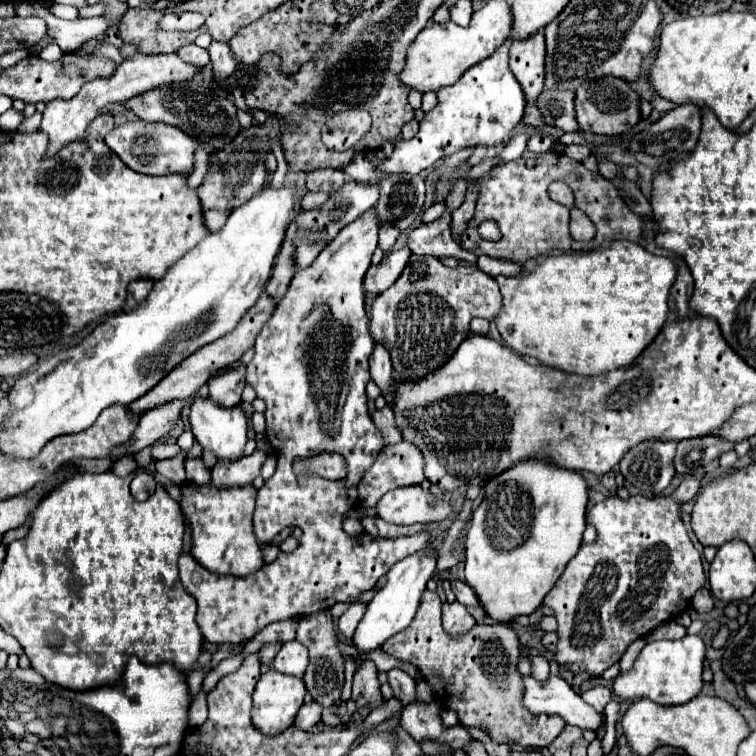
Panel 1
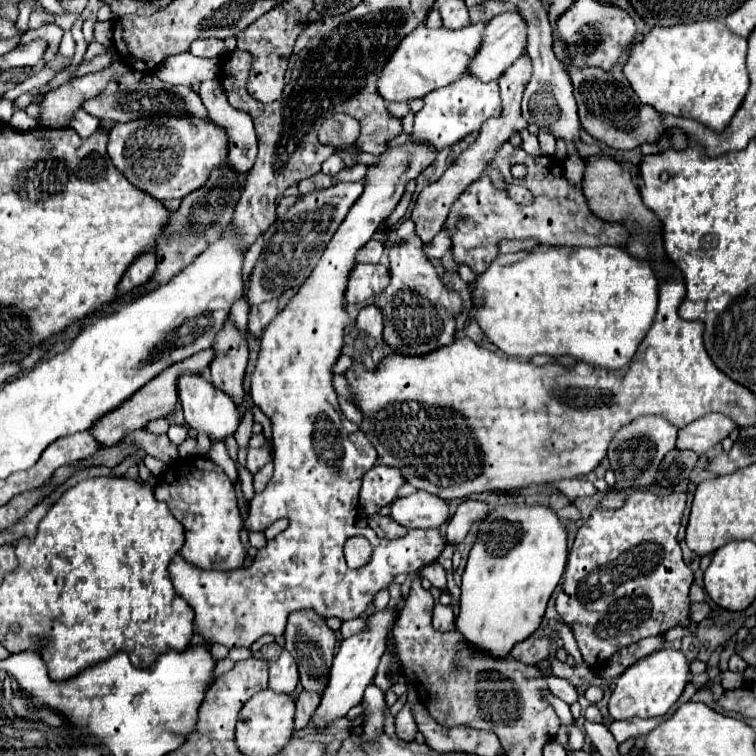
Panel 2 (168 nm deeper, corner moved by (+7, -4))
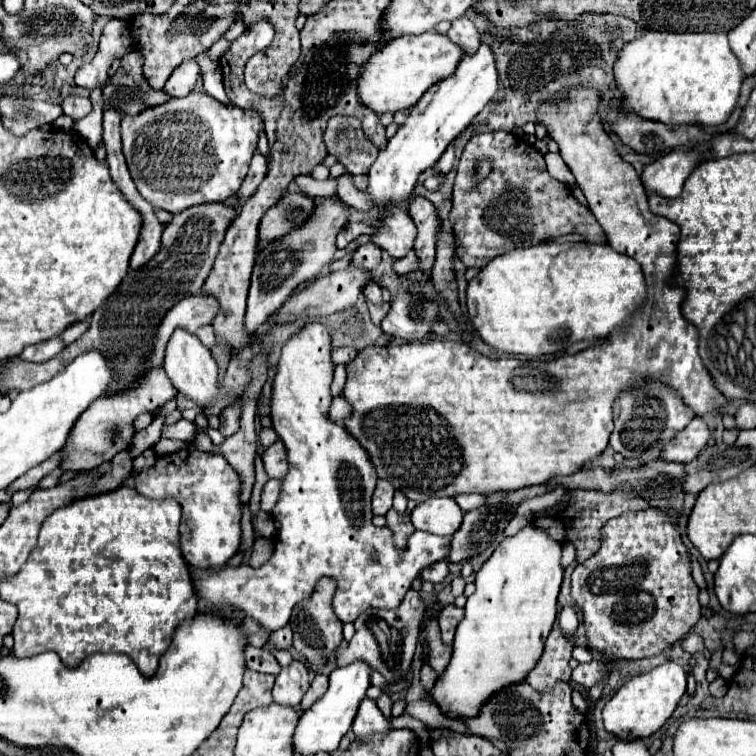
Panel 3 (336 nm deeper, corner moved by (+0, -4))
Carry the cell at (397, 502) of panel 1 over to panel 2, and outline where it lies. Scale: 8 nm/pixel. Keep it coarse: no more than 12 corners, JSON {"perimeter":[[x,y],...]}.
{"perimeter":[[429,492],[395,498],[391,520],[405,528],[439,528],[449,504]]}

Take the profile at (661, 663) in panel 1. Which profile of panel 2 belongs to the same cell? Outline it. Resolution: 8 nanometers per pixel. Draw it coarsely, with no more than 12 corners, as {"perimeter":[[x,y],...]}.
{"perimeter":[[675,648],[637,660],[609,698],[615,720],[665,716],[691,680]]}

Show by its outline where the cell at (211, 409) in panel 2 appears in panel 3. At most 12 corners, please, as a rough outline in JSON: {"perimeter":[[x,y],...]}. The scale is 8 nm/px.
{"perimeter":[[188,330],[170,336],[162,368],[202,408],[218,394],[210,350]]}

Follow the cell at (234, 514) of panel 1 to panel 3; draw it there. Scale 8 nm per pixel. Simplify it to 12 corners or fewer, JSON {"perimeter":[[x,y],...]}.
{"perimeter":[[194,444],[156,456],[136,490],[182,506],[192,568],[240,546],[240,482]]}

